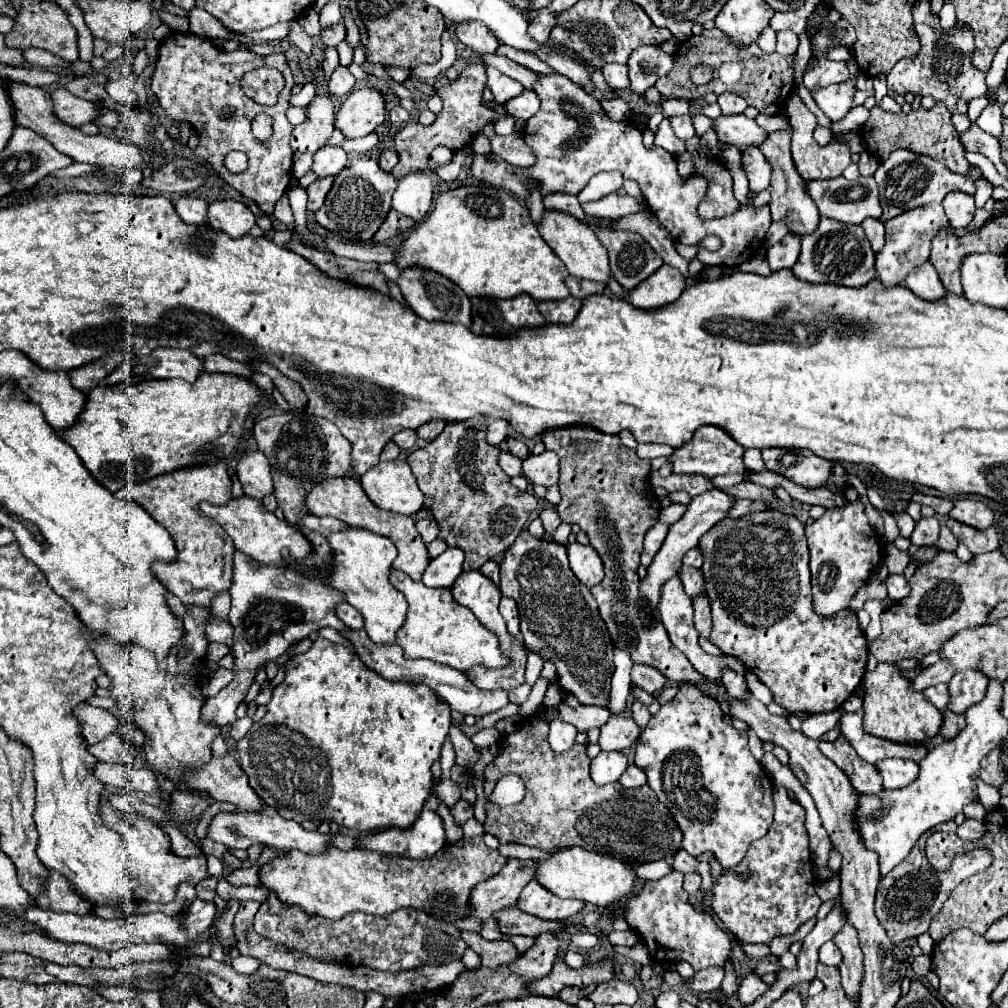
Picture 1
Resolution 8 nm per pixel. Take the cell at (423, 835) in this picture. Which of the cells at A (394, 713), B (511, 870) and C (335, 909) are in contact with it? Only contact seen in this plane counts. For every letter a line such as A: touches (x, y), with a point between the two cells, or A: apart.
A: touches (395, 827)
B: apart
C: touches (401, 856)

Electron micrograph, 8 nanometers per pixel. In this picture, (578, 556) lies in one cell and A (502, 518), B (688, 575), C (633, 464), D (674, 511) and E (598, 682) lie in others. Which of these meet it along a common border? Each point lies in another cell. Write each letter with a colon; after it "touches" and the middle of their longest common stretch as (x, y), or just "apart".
A: apart
B: apart
C: touches (602, 564)
D: apart
E: touches (572, 570)

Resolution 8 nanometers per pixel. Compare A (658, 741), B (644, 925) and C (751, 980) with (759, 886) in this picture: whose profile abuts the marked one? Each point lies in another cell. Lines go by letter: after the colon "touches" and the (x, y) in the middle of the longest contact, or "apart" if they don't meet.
A: touches (761, 836)
B: touches (720, 923)
C: apart

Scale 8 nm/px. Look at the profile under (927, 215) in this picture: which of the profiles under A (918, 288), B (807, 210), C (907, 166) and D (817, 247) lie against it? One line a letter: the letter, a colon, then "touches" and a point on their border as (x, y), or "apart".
A: touches (912, 269)
B: apart
C: touches (912, 208)
D: touches (874, 266)

